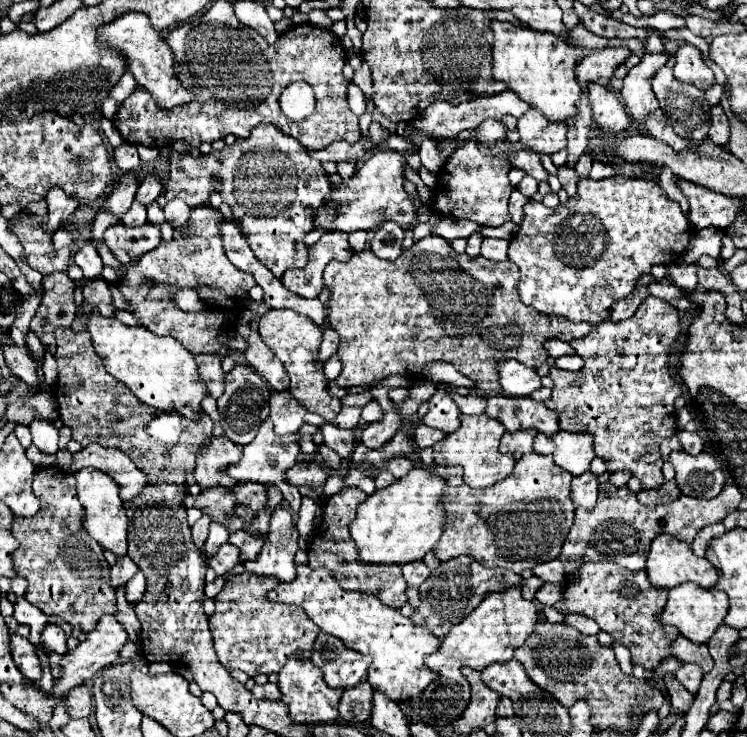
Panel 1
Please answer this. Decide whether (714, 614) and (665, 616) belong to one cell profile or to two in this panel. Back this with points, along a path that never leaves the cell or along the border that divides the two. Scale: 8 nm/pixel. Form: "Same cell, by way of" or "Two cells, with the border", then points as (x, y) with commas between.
Same cell, by way of (698, 617)

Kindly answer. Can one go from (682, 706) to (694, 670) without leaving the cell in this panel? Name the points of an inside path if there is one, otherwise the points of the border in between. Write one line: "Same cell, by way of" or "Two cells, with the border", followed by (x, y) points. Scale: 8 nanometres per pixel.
Two cells, with the border (674, 673), (676, 679), (690, 693), (695, 694)

